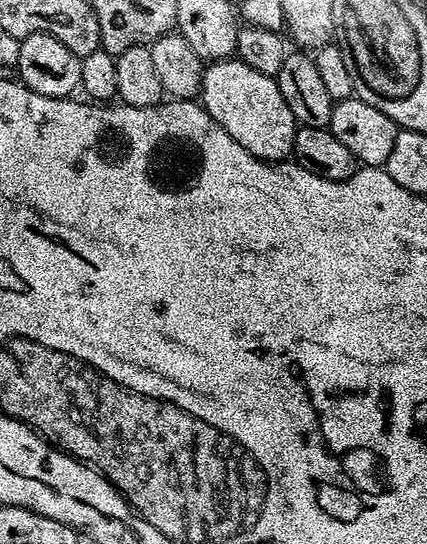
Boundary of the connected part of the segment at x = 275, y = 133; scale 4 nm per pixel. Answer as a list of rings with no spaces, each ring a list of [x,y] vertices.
[[[239,59],[214,61],[204,70],[198,97],[208,116],[242,143],[250,155],[269,163],[280,163],[293,156],[298,123],[290,107],[286,107],[275,77],[262,75],[262,71],[254,71],[254,67]]]

